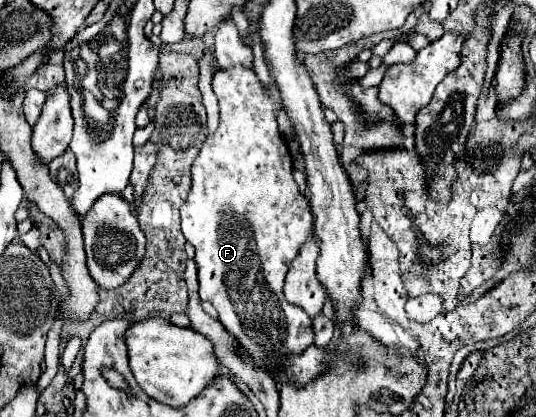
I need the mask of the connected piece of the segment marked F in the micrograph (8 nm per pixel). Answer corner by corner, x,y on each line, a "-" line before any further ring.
219,69
213,77
213,91
219,99
219,127
217,131
203,143
197,159
193,161
191,167
191,191
187,195
187,201
181,207
181,229
185,239
195,245
195,263
199,267
199,297
203,301
209,301
217,313
219,313
219,321
223,323
223,327
245,347
249,349
249,353
253,353
253,357
263,359
263,361
275,361
277,357
283,357
285,353
301,353
301,349
307,349
309,345
313,345
313,329
311,329
311,319
307,317
307,313
303,309
297,309
295,305
289,305
283,297
283,281
287,275
287,269
291,265
291,261
297,257
301,245
309,239
311,231
313,231
313,217
309,213
309,205
305,201
305,197
299,193
299,187
291,175
293,163
291,163
291,155
289,149
277,129
277,111
281,109
281,97
277,93
275,87
271,87
271,95
267,95
257,79
257,75
249,69
229,69
223,71

